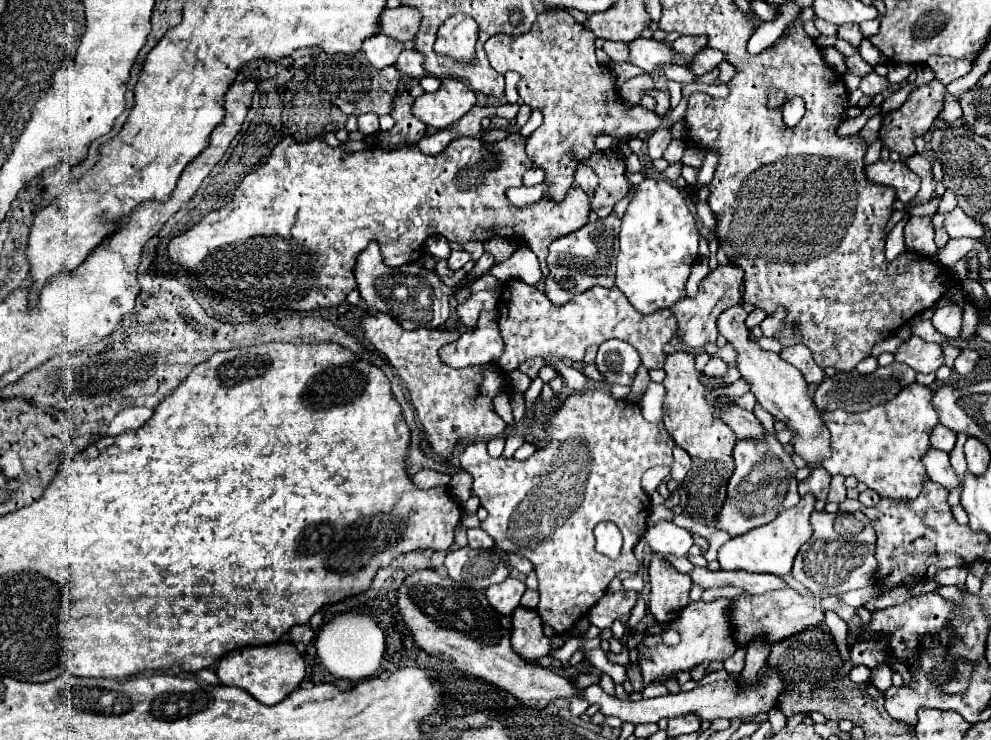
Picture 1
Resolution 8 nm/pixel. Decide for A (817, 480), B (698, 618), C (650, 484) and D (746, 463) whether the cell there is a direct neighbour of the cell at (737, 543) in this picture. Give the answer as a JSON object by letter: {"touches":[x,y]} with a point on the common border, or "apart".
{"A":{"touches":[809,493]},"B":"apart","C":"apart","D":{"touches":[768,522]}}

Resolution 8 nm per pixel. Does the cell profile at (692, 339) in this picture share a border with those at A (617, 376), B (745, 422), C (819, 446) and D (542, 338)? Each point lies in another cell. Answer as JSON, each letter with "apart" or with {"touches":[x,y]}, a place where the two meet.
{"A":"apart","B":"apart","C":{"touches":[720,314]},"D":{"touches":[675,319]}}

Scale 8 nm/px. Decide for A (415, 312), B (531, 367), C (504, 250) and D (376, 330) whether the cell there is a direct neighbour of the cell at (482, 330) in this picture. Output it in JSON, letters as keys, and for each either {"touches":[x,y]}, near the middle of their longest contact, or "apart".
{"A":"apart","B":"apart","C":"apart","D":{"touches":[456,367]}}

